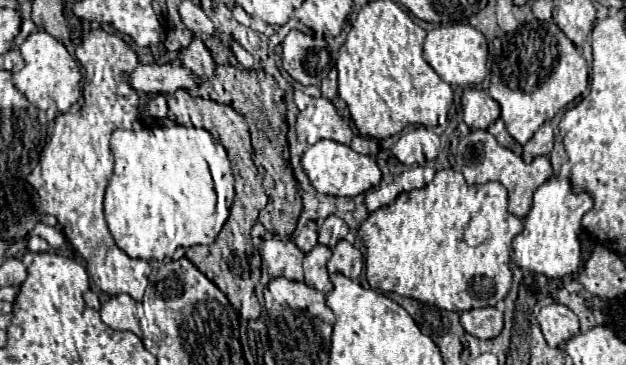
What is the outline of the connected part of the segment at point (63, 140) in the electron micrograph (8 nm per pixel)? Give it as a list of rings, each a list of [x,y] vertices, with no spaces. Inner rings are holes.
[[[92,29],[88,35],[84,35],[82,45],[76,47],[76,59],[84,69],[82,79],[82,91],[84,91],[84,105],[76,115],[58,115],[54,121],[54,129],[50,139],[42,149],[39,157],[42,177],[46,185],[38,190],[41,206],[44,213],[50,213],[58,219],[64,237],[70,241],[70,245],[86,259],[86,269],[92,275],[92,281],[108,295],[120,295],[128,293],[132,299],[142,301],[144,289],[148,285],[150,265],[144,259],[132,259],[128,257],[112,239],[108,225],[104,221],[104,191],[108,185],[108,179],[112,177],[114,169],[114,157],[110,151],[110,135],[115,129],[126,129],[126,131],[140,131],[145,126],[138,112],[138,93],[120,77],[122,71],[132,71],[138,65],[136,53],[126,45],[122,37],[116,33],[106,33],[104,29]]]

